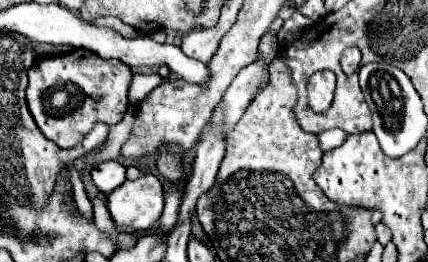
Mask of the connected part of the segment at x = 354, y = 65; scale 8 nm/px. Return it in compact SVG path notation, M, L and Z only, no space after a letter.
M356 46L348 47L341 57L341 67L345 73L354 73L360 67L360 49Z

